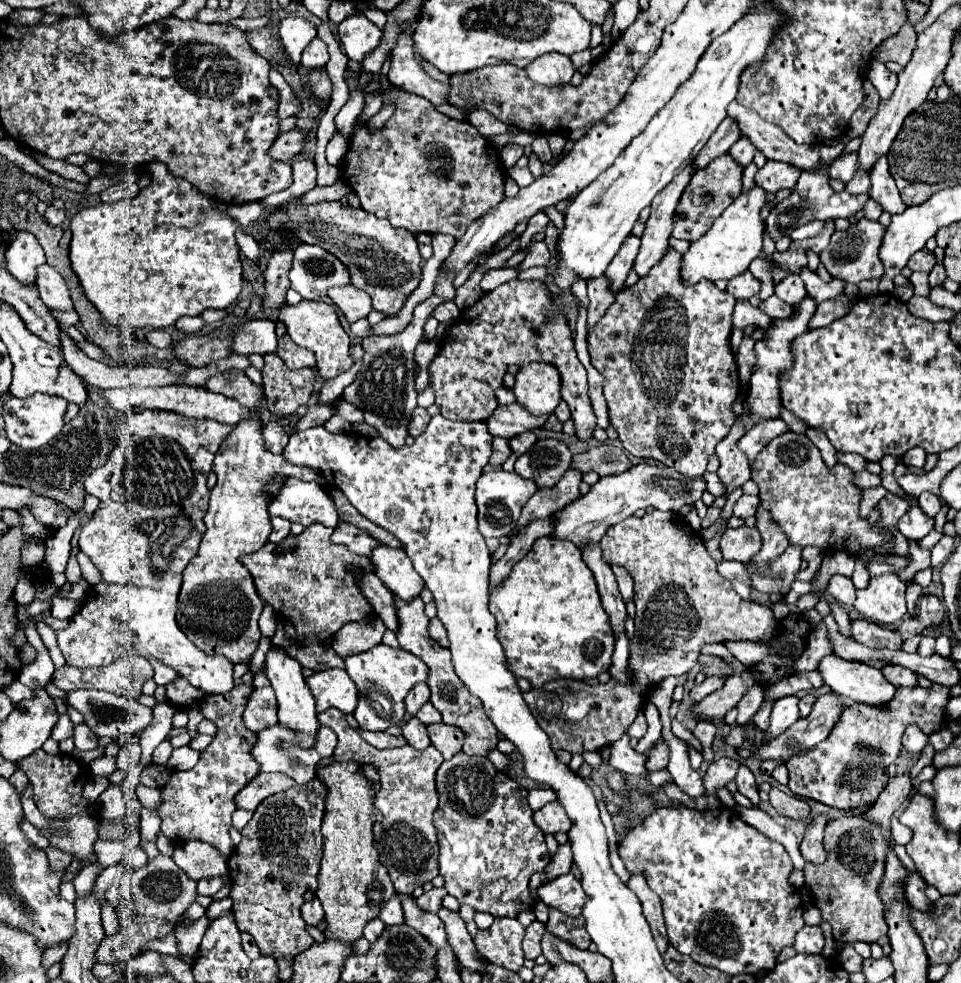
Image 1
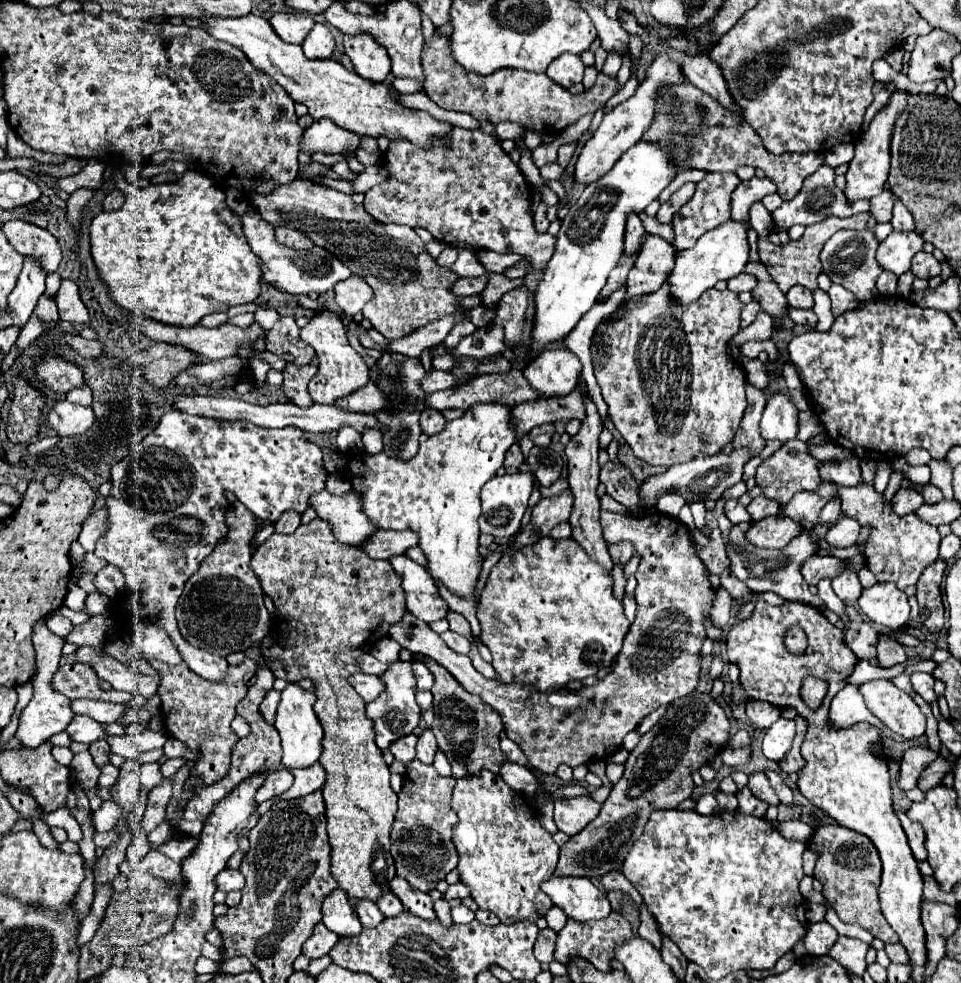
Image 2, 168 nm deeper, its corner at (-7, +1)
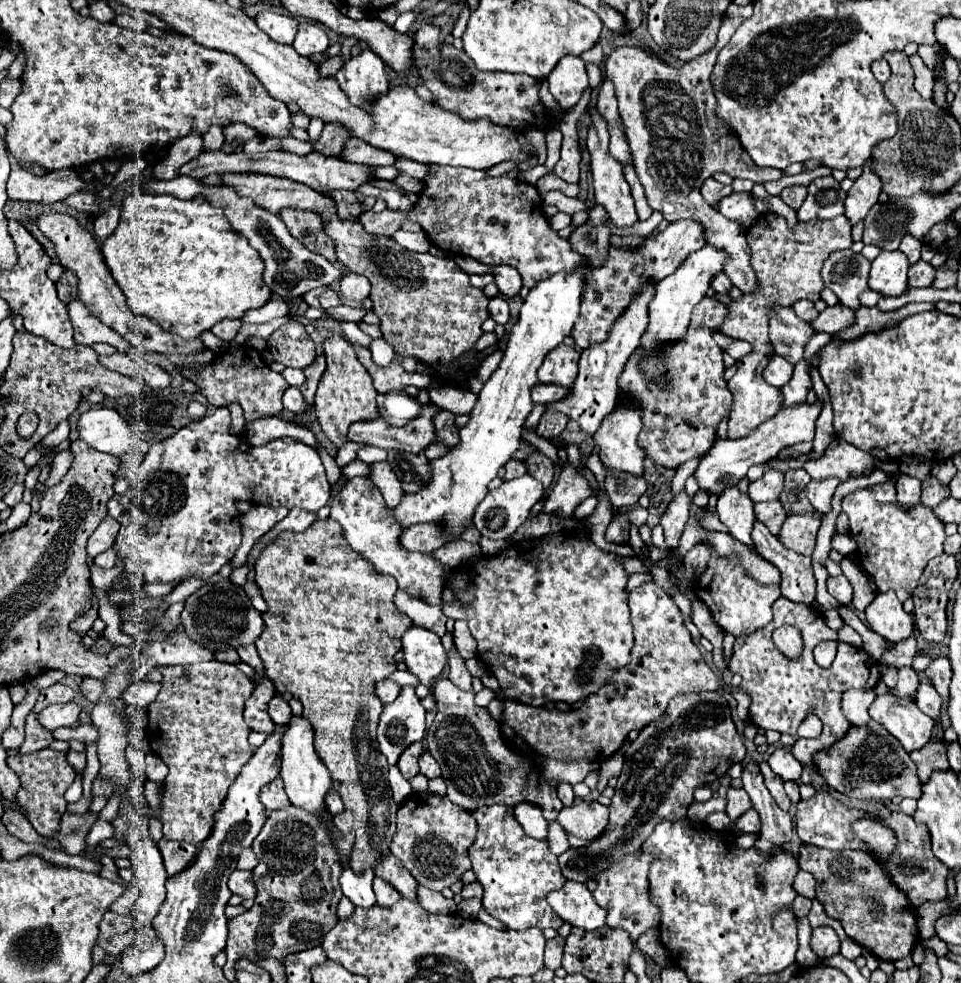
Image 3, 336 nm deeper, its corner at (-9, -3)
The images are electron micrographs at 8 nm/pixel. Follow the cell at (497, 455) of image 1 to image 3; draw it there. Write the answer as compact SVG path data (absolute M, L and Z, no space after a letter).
M509 459L509 463L505 465L505 479L515 479L515 477L521 477L521 475L525 475L525 471L527 471L527 467L525 467L525 463L523 461L519 461L519 459Z

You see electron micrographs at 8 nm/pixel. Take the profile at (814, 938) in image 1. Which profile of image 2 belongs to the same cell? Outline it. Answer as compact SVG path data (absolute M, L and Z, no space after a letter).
M821 921L821 923L809 925L803 945L805 945L807 953L811 953L811 955L827 955L835 941L837 941L837 931L829 923Z

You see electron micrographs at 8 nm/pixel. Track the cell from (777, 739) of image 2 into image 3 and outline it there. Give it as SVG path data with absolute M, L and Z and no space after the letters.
M781 747L781 749L775 749L771 755L769 755L769 765L771 769L783 777L783 781L795 781L795 783L801 783L801 771L803 771L803 765L791 755L789 749Z

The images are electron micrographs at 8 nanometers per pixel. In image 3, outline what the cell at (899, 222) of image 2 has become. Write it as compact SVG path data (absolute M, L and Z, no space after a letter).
M905 235L905 237L903 237L903 241L901 241L901 245L899 245L899 249L907 255L907 259L909 259L911 263L919 261L921 247L923 247L923 243L921 243L919 239L915 239L913 235Z

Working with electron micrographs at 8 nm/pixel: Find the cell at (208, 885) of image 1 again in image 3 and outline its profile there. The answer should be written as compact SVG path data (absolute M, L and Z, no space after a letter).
M235 869L233 875L229 877L229 889L231 889L231 893L241 895L243 899L253 899L255 897L255 887L253 887L249 871Z

